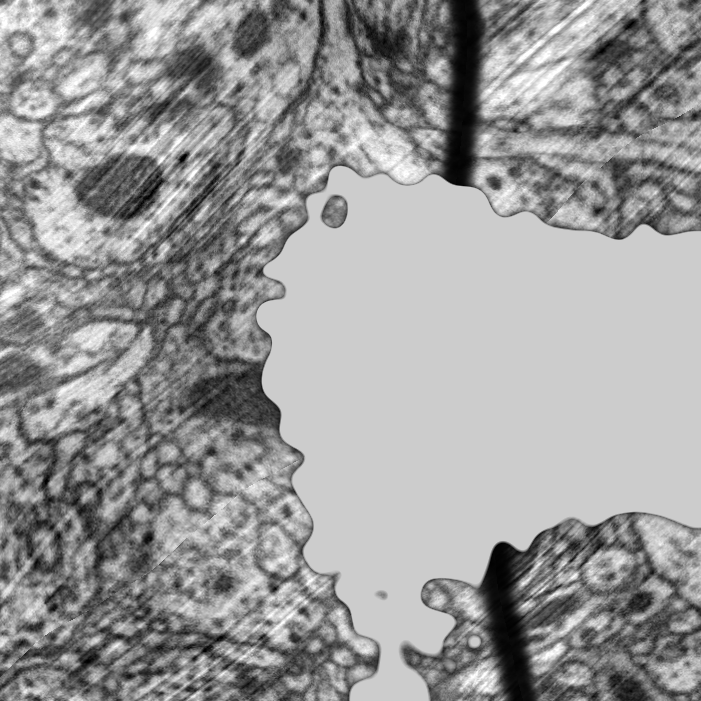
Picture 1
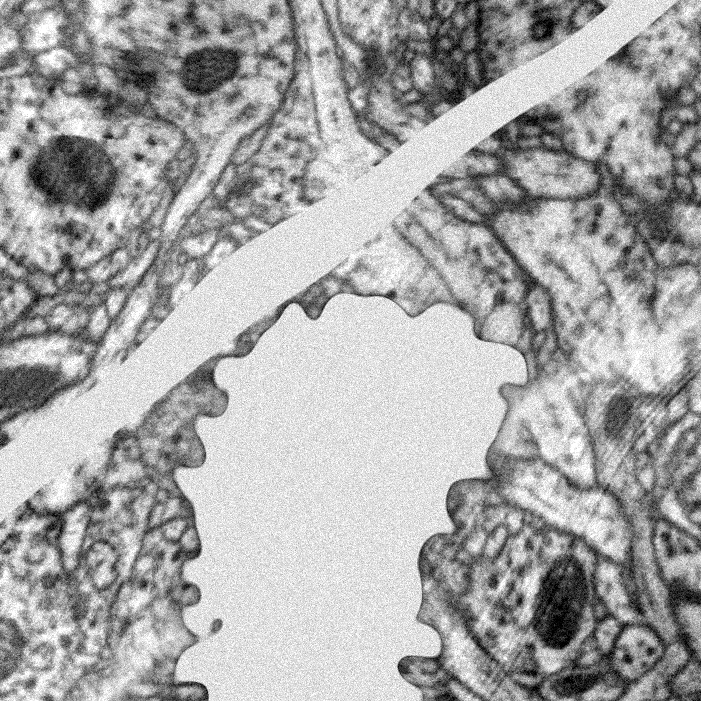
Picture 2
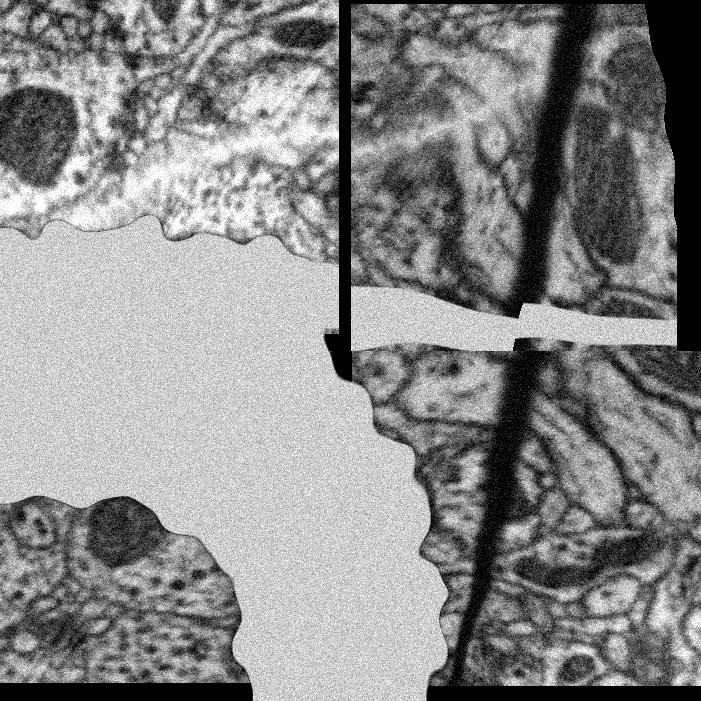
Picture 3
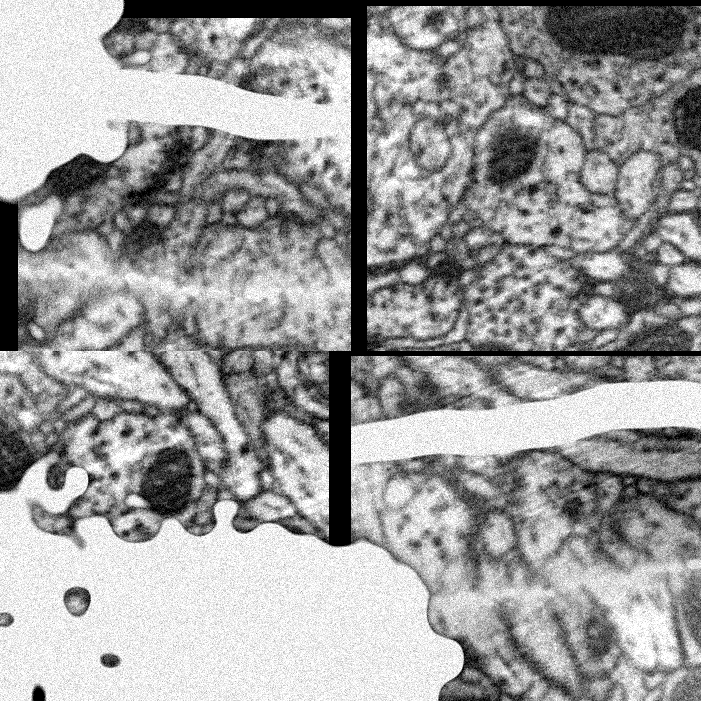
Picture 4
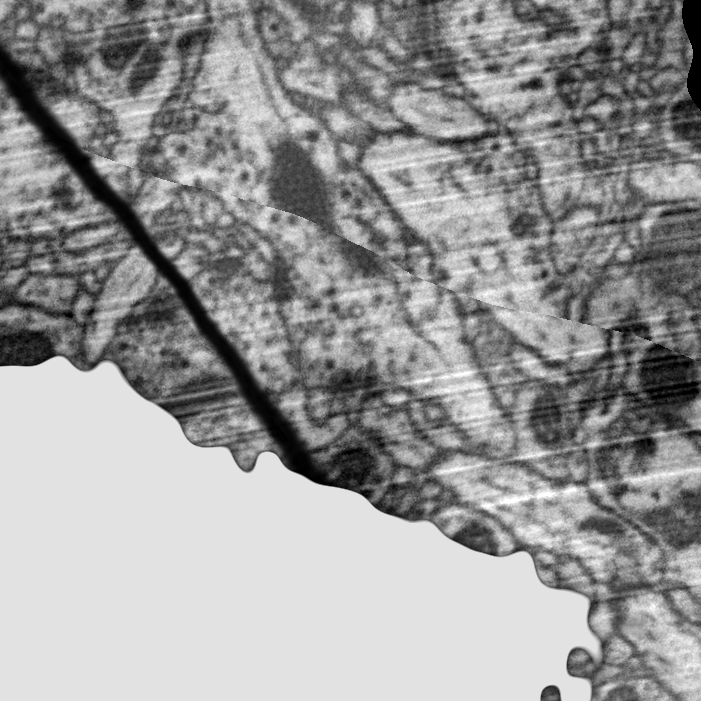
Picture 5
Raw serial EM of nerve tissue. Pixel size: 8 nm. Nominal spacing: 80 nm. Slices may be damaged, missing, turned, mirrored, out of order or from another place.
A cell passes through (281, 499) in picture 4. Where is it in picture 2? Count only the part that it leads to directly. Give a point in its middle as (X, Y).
(636, 650)

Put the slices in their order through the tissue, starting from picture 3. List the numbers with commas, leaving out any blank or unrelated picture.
3, 4, 1, 2, 5

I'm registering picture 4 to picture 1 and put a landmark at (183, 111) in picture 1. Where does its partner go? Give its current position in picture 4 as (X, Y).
(139, 28)

